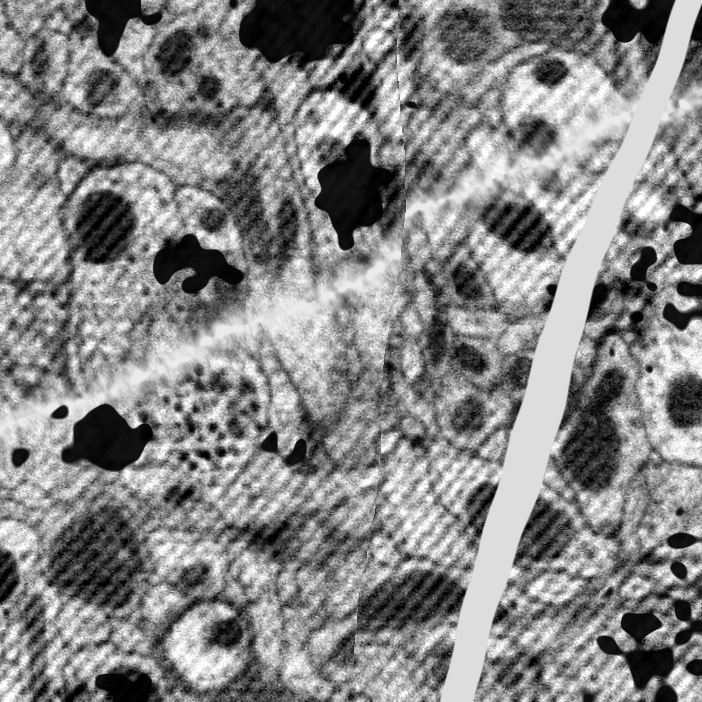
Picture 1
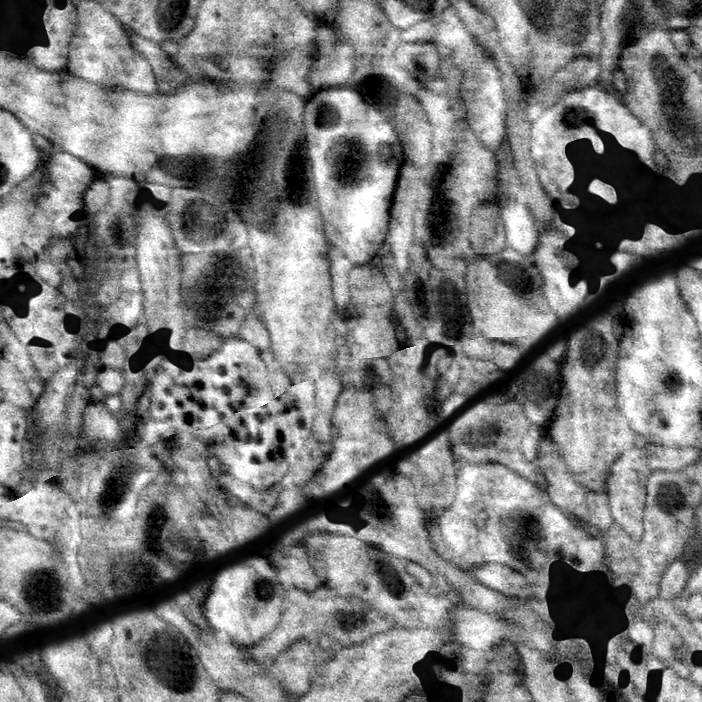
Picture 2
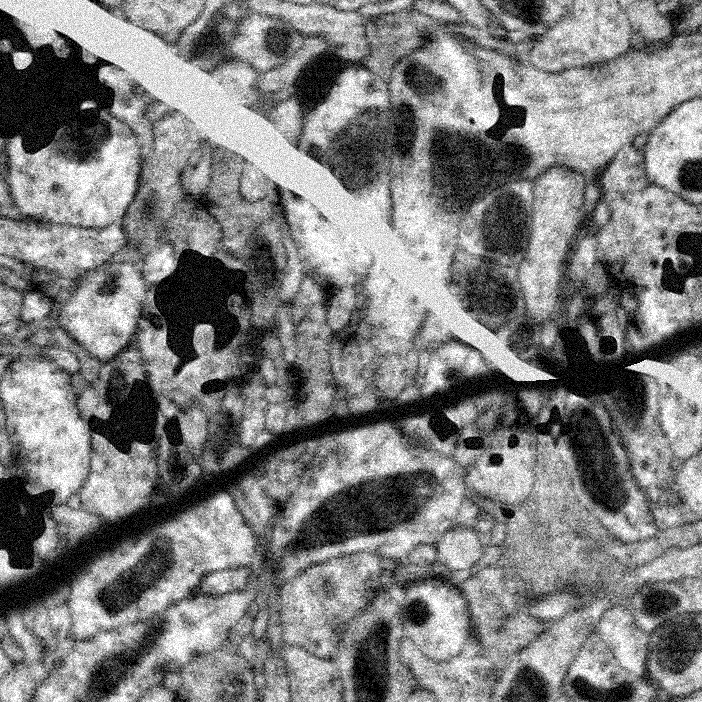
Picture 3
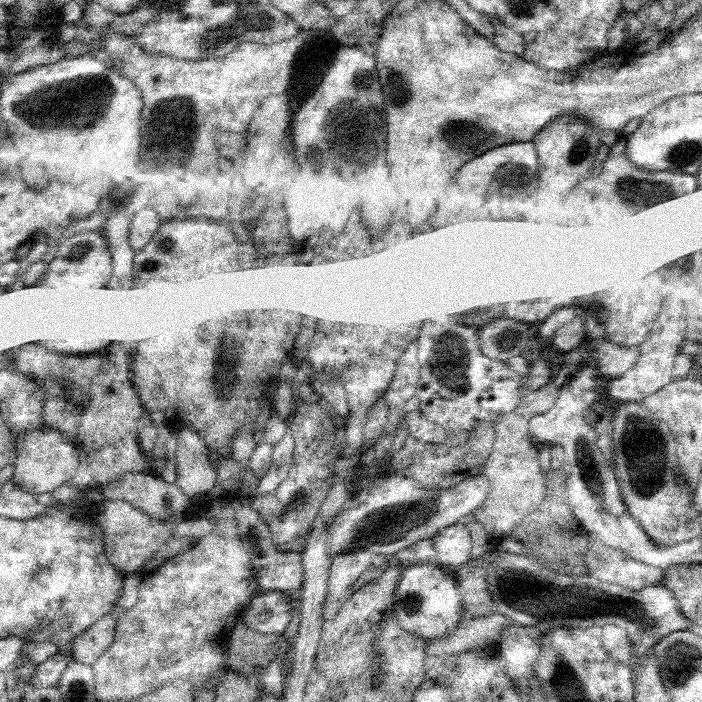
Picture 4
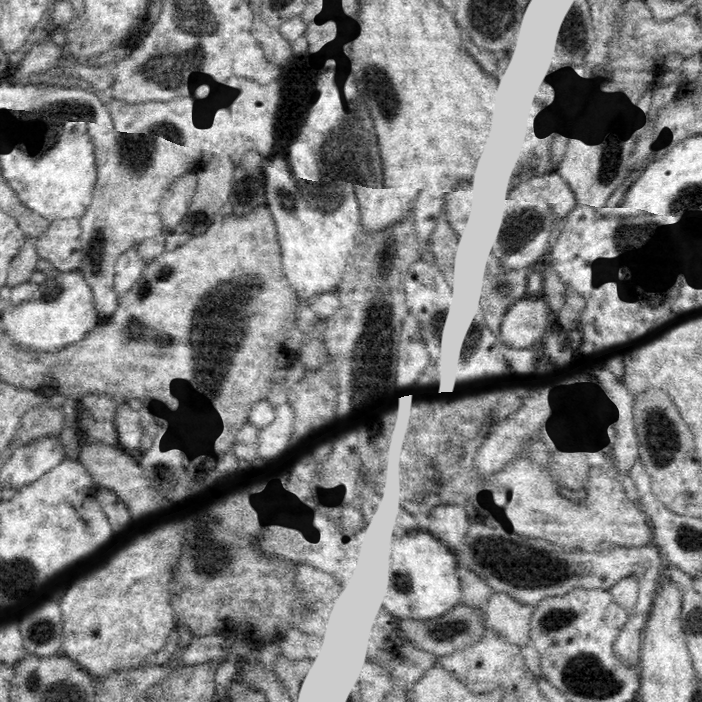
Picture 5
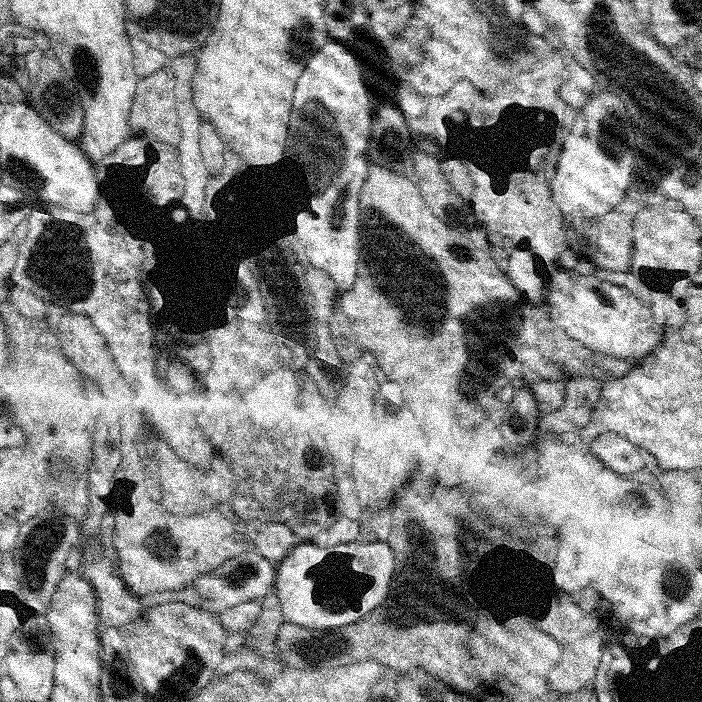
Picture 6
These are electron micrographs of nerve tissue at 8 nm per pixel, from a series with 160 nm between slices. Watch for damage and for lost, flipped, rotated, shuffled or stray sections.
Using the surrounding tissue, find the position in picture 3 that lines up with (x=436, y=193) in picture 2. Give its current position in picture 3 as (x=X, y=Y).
(x=247, y=207)

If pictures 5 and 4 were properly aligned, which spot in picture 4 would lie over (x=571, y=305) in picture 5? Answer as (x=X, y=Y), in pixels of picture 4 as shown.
(x=562, y=317)

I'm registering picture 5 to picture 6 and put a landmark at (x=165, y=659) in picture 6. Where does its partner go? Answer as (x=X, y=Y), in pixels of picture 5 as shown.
(x=572, y=640)

